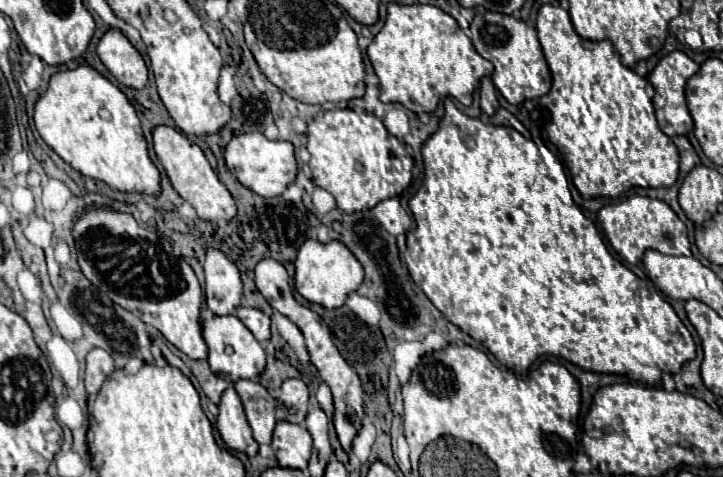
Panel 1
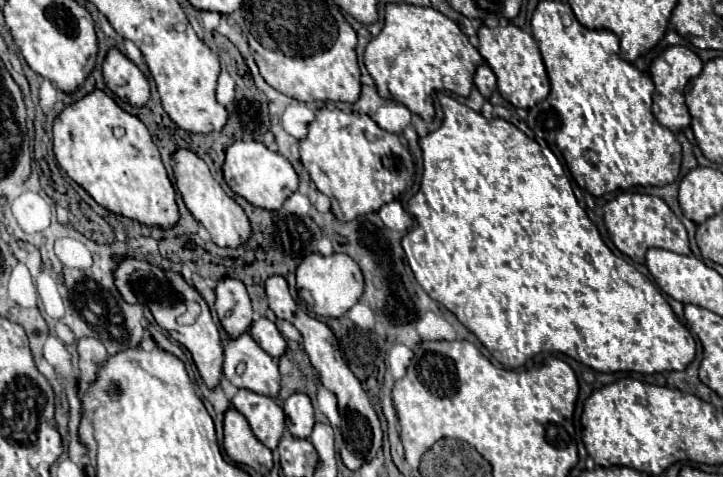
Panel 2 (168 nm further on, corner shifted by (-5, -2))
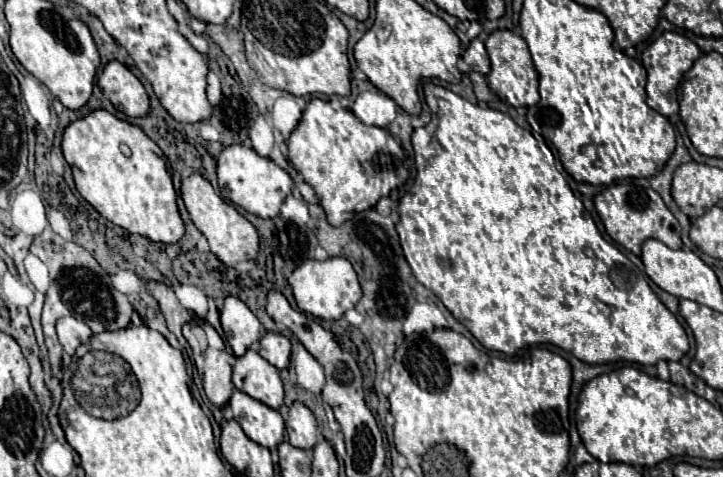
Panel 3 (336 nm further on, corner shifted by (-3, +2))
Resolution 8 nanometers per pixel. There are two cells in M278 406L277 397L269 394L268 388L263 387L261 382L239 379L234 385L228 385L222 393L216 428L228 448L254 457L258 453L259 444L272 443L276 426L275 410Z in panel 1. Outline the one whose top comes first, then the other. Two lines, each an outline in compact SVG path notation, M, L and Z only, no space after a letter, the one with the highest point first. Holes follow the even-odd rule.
M239 379L233 385L243 404L247 422L257 444L272 443L276 426L275 410L279 406L277 397L268 392L261 382Z
M228 385L223 391L218 407L216 428L226 446L254 457L258 453L259 444L252 435L243 404L233 385Z

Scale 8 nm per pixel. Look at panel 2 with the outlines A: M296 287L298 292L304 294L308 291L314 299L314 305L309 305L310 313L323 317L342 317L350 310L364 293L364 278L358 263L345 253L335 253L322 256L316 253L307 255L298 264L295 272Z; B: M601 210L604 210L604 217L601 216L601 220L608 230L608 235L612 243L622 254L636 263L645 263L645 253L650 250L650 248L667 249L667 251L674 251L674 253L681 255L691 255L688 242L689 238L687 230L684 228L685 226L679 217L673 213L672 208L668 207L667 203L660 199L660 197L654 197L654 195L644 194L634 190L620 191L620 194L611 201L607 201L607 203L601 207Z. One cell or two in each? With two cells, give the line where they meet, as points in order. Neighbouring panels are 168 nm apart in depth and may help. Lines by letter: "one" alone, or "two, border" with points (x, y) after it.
A: one
B: one

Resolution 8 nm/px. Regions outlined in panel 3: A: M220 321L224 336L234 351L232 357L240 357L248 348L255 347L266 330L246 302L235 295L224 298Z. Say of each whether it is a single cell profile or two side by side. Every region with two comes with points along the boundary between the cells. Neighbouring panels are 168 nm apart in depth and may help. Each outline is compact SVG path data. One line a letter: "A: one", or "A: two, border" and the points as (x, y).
A: one

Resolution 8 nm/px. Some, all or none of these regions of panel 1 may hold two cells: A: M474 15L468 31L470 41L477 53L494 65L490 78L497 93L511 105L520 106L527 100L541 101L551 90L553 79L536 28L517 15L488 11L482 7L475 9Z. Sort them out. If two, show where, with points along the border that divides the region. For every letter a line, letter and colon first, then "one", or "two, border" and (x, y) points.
A: one

